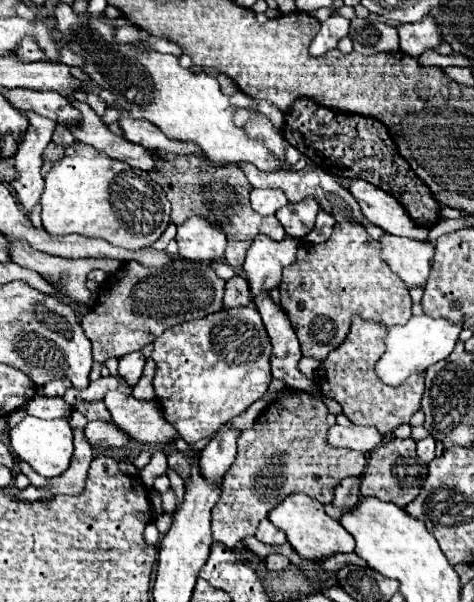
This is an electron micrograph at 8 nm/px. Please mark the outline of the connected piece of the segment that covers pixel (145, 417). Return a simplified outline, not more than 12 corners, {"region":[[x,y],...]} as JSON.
{"region":[[114,390],[104,396],[112,420],[134,440],[180,438],[156,400]]}

